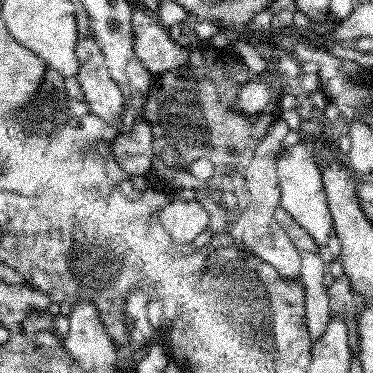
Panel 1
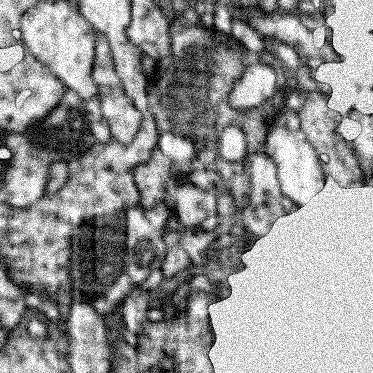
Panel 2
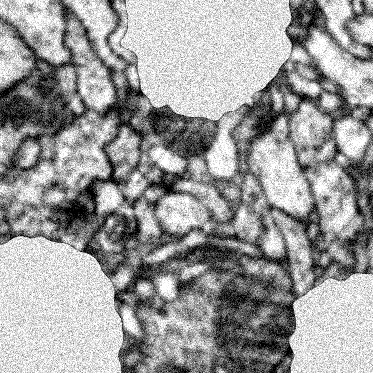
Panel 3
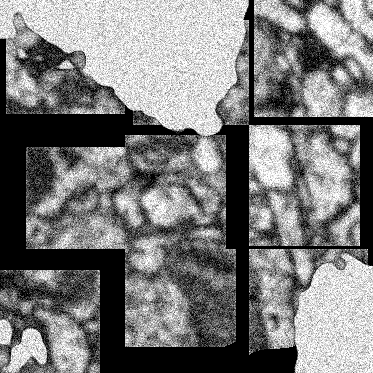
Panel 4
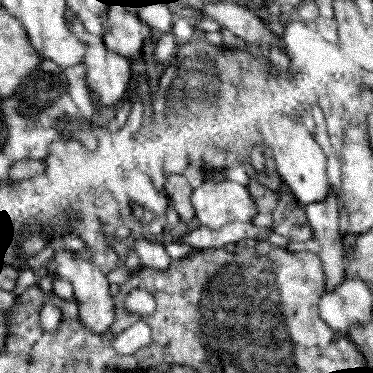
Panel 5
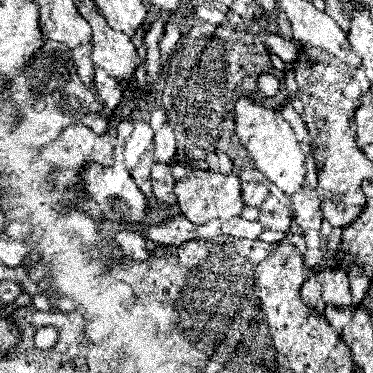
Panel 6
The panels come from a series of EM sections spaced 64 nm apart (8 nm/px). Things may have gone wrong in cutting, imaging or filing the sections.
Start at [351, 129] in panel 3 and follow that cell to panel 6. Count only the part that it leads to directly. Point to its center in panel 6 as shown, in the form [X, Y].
[369, 131]

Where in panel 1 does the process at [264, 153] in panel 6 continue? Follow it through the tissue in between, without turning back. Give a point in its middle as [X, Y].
[303, 197]

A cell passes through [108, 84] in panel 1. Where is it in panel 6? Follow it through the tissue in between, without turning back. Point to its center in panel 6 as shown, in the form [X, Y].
[115, 52]

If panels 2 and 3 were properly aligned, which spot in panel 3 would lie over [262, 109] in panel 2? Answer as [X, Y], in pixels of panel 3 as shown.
[250, 122]

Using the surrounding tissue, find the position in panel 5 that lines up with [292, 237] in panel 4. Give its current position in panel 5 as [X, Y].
[331, 253]

